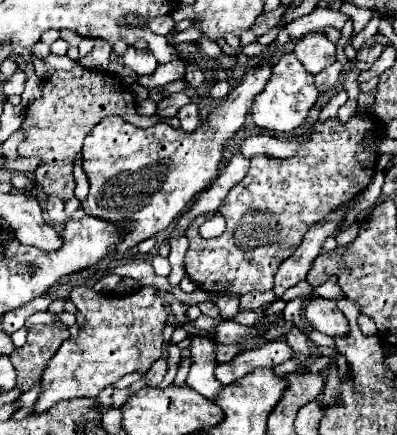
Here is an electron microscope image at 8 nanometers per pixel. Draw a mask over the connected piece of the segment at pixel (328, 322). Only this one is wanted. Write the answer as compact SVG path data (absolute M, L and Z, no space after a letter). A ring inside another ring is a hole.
M313 296L305 302L305 318L315 330L329 336L345 334L349 330L347 318L335 306L335 300L327 300L321 296Z

